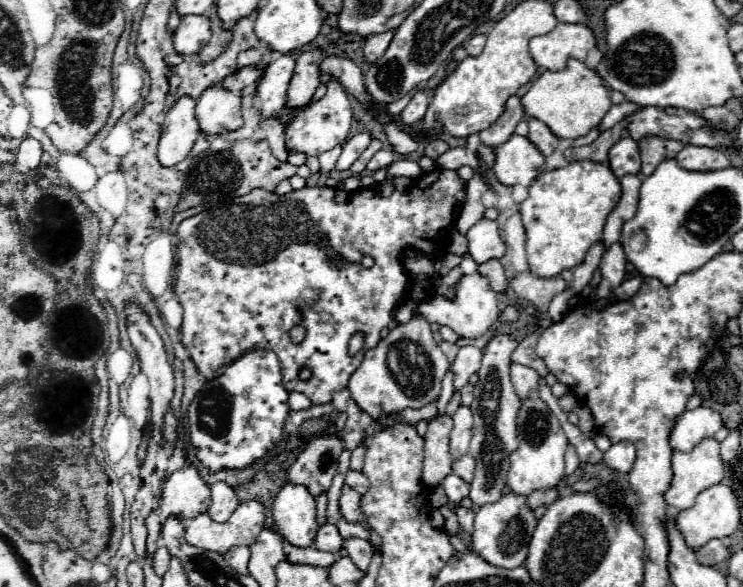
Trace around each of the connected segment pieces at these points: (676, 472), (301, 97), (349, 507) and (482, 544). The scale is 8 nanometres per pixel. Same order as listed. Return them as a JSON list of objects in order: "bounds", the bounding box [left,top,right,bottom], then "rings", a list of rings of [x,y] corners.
[{"bounds":[665,437,725,511],"rings":[[[707,437],[707,439],[703,439],[689,453],[681,453],[681,451],[675,451],[673,453],[673,485],[665,493],[665,501],[667,501],[669,507],[675,507],[677,511],[689,509],[689,507],[693,507],[697,495],[703,489],[721,483],[723,473],[725,473],[725,465],[723,465],[723,459],[721,459],[721,451],[719,449],[721,449],[719,447],[719,441],[713,439],[713,437]]]},{"bounds":[287,49,325,107],"rings":[[[321,49],[305,51],[297,57],[297,67],[293,73],[293,79],[289,83],[287,91],[287,103],[289,107],[303,107],[311,103],[311,97],[315,95],[315,89],[321,85],[321,61],[325,59],[325,53]]]},{"bounds":[339,487,361,523],"rings":[[[343,487],[341,499],[339,499],[339,509],[341,509],[341,515],[351,523],[359,523],[361,521],[359,499],[361,499],[361,495],[357,491],[353,491],[351,487]]]},{"bounds":[471,493,537,569],"rings":[[[505,493],[505,495],[501,495],[501,499],[497,503],[483,505],[475,513],[471,549],[491,565],[507,567],[507,569],[519,567],[527,559],[529,539],[531,539],[535,527],[537,527],[537,519],[533,515],[533,509],[527,503],[527,497],[517,495],[517,493]]]}]

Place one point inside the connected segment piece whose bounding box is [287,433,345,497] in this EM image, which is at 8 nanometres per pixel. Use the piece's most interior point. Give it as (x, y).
(317, 463)

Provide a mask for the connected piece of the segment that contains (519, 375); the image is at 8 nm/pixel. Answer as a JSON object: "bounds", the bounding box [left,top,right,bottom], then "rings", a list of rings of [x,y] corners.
{"bounds":[511,365,539,399],"rings":[[[511,365],[511,383],[521,399],[527,399],[539,389],[539,373],[525,365]]]}

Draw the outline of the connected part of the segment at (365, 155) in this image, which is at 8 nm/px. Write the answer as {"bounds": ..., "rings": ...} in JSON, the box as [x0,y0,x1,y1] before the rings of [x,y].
{"bounds":[349,141,381,175],"rings":[[[371,141],[371,145],[361,153],[361,157],[351,165],[351,169],[349,169],[349,171],[351,171],[353,175],[361,175],[361,173],[365,171],[365,167],[367,167],[369,159],[371,159],[379,149],[381,149],[381,141]]]}

